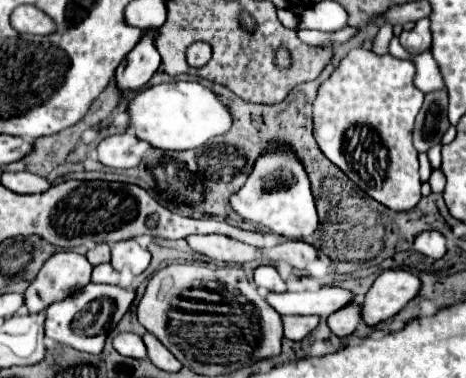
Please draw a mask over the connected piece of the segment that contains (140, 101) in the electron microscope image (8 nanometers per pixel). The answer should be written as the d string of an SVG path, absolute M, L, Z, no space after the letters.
M173 81L141 89L127 103L127 113L129 129L133 129L135 137L163 151L197 149L231 127L227 107L215 97L215 93L197 81Z

